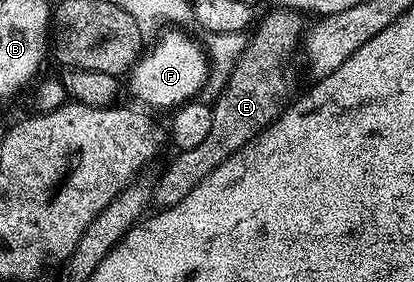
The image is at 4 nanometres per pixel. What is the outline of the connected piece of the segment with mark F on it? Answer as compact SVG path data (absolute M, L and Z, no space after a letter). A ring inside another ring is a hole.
M169 31L165 37L159 41L159 46L152 53L144 52L133 66L133 72L130 74L131 85L135 88L135 93L139 97L147 97L147 101L151 105L171 105L177 107L184 102L189 101L196 96L195 93L199 87L206 84L209 75L209 62L205 56L204 48L199 46L189 37L186 32Z

